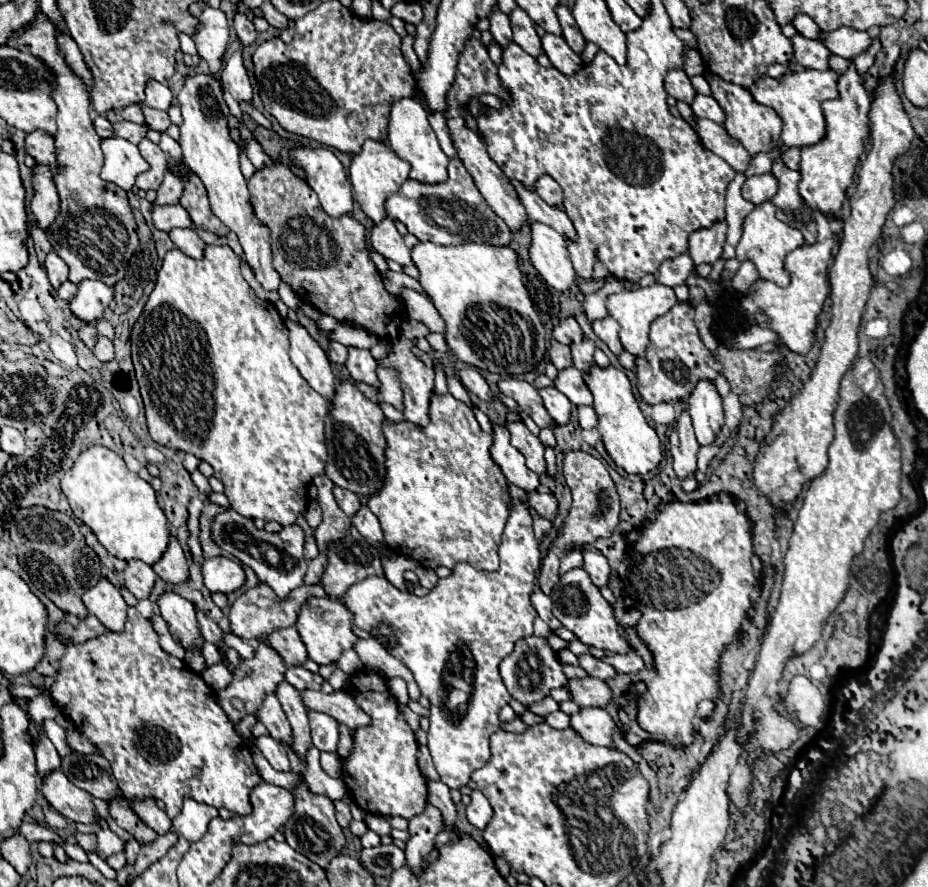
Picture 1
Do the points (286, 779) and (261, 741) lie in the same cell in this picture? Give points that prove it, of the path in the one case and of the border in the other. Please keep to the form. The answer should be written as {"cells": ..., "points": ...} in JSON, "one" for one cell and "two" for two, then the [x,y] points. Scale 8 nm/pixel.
{"cells":"two","points":[[254,744],[260,749],[260,752],[266,757],[266,760],[272,765],[274,770],[282,772],[289,772],[291,770]]}

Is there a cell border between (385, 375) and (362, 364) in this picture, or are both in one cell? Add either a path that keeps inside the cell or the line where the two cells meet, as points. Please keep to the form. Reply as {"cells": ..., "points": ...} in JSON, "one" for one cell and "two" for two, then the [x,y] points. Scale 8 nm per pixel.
{"cells":"two","points":[[377,382],[376,368],[378,364]]}

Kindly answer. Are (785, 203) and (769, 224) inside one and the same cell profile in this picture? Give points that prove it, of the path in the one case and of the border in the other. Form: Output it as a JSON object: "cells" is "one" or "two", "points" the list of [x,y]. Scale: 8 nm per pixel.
{"cells":"two","points":[[770,201],[776,207],[775,215],[778,220],[792,228],[801,230]]}

